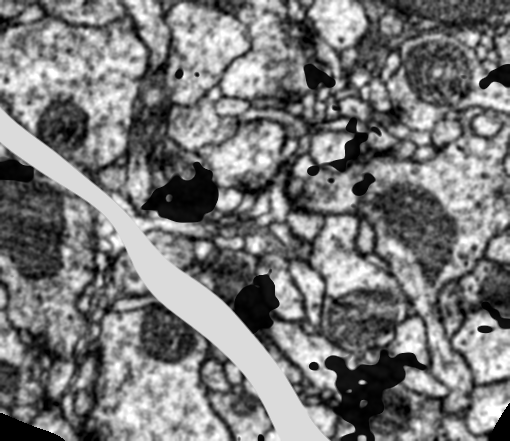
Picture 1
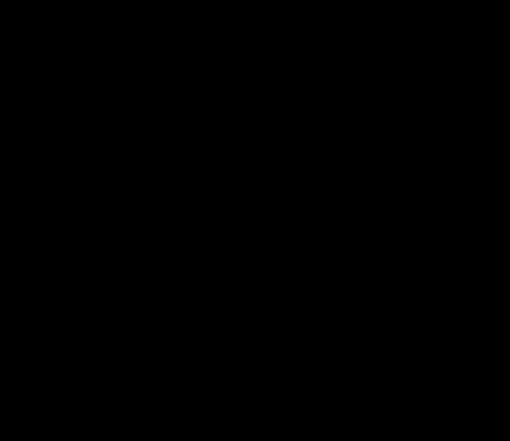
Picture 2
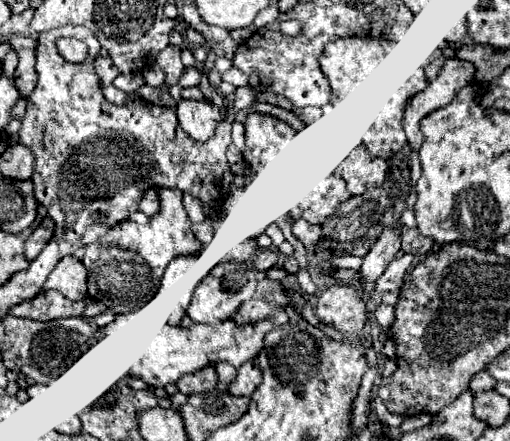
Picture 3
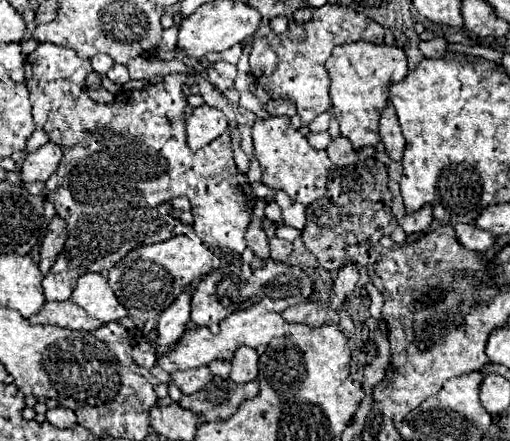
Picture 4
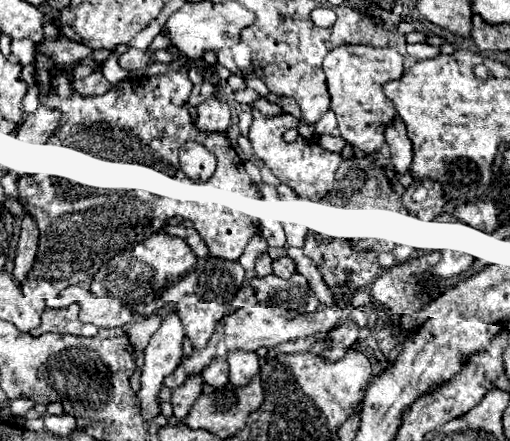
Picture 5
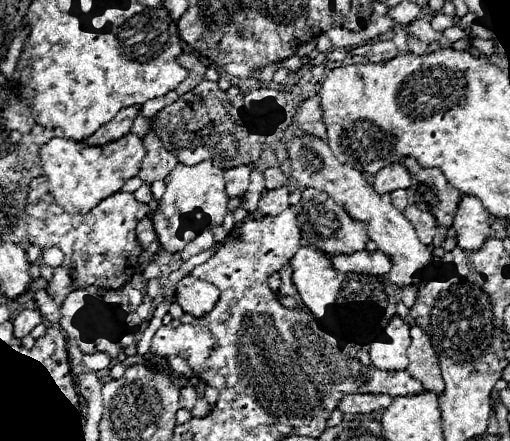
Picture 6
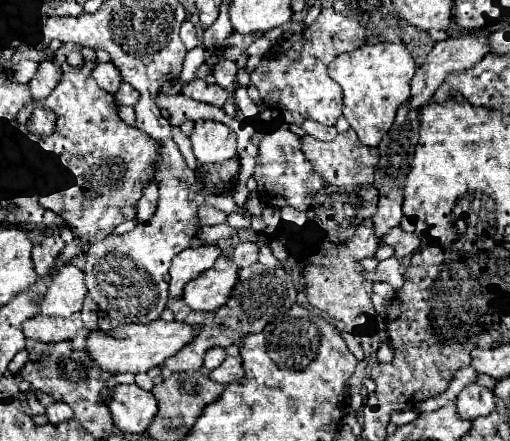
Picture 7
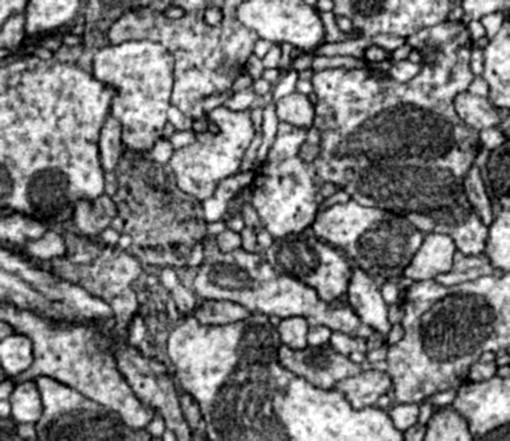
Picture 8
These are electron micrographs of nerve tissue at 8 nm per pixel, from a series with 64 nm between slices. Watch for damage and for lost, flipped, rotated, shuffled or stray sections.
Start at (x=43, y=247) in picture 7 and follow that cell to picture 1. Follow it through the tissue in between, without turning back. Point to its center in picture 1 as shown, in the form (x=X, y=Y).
(x=452, y=317)

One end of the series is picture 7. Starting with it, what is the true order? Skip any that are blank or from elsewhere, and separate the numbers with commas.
7, 1, 3, 6, 4, 8, 5

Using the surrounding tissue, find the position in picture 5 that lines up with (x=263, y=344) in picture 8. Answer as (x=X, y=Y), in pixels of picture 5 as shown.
(x=273, y=377)

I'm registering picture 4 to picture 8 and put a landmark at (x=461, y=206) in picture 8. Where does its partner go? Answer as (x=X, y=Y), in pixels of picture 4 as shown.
(x=69, y=250)

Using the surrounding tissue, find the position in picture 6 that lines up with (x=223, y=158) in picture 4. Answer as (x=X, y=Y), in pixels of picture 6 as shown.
(x=216, y=264)

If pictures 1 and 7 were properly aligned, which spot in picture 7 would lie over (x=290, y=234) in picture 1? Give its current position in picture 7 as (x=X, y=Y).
(x=222, y=231)

